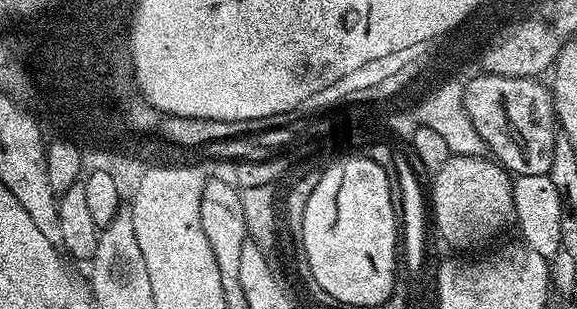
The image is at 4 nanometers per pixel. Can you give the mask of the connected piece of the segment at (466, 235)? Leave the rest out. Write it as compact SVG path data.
M457 154L448 159L446 164L439 170L434 171L433 178L435 178L435 183L432 184L431 190L429 186L429 210L435 213L435 226L439 229L439 234L452 246L452 251L463 252L459 250L475 250L478 246L483 246L486 244L490 238L495 238L507 225L514 223L516 221L515 216L515 200L513 198L513 188L511 187L513 178L512 175L508 174L498 162L492 160L487 156L465 156L464 154Z

